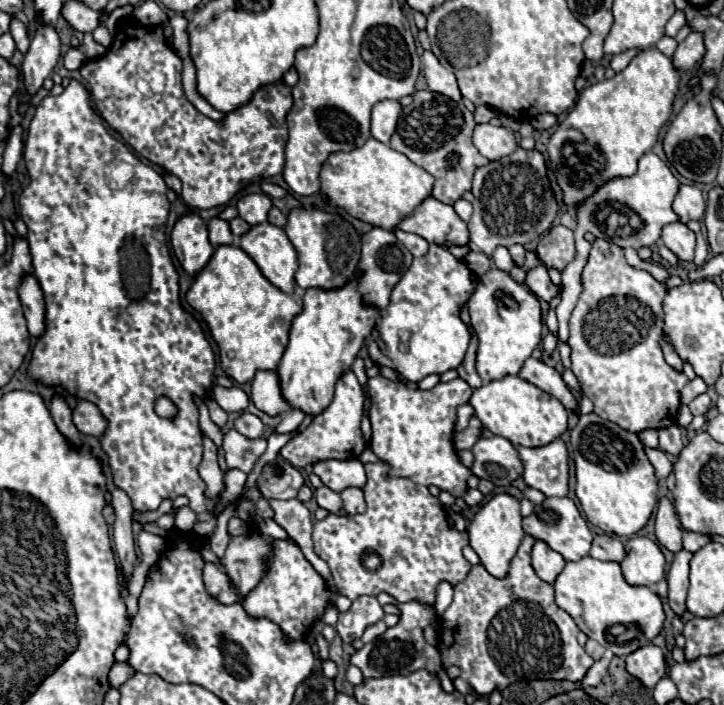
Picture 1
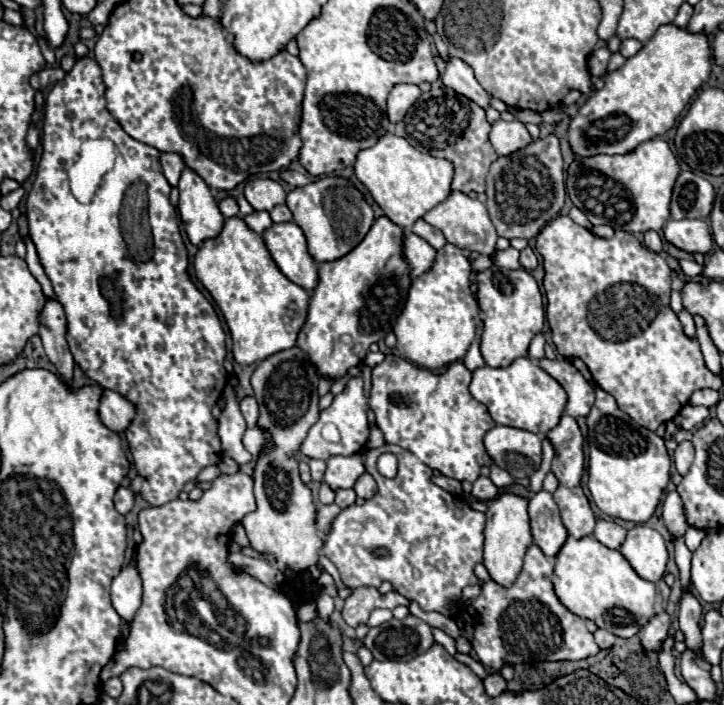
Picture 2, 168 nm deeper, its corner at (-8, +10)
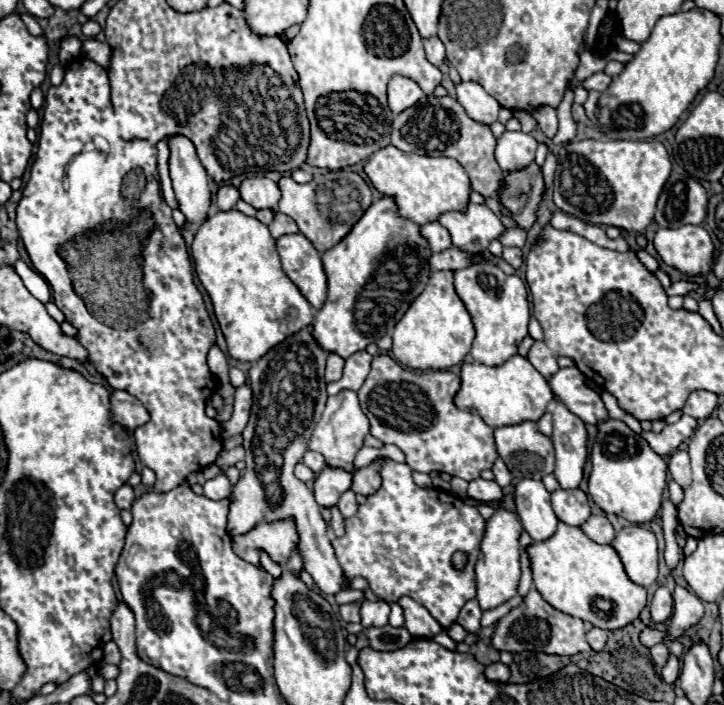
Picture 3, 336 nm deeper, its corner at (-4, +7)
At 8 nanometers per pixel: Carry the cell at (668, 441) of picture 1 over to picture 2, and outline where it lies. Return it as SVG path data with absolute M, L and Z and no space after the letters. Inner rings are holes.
M680 442L676 452L674 452L674 464L676 464L676 470L684 476L692 464L692 458L694 458L694 446L692 442Z

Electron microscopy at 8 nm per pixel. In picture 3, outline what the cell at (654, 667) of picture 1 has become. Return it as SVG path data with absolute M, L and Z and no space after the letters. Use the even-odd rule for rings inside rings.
M660 585L654 593L654 599L650 603L650 613L652 613L652 621L654 623L660 623L664 621L666 617L672 615L672 607L674 607L674 601L672 601L672 593L666 585Z

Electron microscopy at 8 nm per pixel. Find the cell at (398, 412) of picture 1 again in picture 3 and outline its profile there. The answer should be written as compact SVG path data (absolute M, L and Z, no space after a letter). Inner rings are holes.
M376 355L368 379L358 389L360 407L370 421L370 433L382 443L396 445L404 451L406 463L420 473L444 471L464 481L478 479L484 469L490 469L498 457L494 443L494 427L486 425L482 417L466 413L454 405L454 395L460 389L460 377L452 371L412 371L402 367L390 355Z

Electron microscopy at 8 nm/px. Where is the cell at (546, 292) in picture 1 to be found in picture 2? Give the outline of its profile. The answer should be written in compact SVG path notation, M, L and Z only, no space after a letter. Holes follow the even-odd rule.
M526 248L526 250L520 252L520 264L522 264L522 268L526 268L526 270L536 270L536 268L540 266L540 262L538 262L536 254L532 252L532 248Z

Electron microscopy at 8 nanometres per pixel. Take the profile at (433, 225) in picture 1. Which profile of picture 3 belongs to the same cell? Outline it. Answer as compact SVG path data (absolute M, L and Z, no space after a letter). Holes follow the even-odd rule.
M474 203L468 205L466 213L450 211L444 213L438 221L450 231L452 245L468 253L488 249L490 241L500 239L500 233L506 229L494 211L490 211L486 205Z

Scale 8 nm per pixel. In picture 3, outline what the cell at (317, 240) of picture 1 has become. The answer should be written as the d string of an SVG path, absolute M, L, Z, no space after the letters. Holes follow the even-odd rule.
M348 169L316 175L306 185L296 183L292 177L282 177L278 181L278 187L282 191L278 211L292 217L300 233L308 237L318 251L334 247L344 235L348 235L348 231L354 227L354 223L364 215L364 211L372 203L372 191L368 183L358 173Z

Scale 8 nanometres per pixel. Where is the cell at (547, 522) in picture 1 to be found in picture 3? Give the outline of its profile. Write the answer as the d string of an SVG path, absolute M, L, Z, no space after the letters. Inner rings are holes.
M558 489L552 493L552 509L566 525L582 525L590 517L588 497L582 489Z

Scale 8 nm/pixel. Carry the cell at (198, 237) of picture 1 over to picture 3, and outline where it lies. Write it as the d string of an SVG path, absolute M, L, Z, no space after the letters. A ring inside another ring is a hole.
M166 137L170 147L170 179L180 203L180 211L186 215L188 223L202 223L210 207L208 175L202 167L196 147L188 137Z

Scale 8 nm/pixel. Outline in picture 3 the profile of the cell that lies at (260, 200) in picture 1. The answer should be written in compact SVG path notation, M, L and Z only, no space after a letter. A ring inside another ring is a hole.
M248 177L240 183L240 195L246 203L256 209L276 209L280 201L280 189L272 179L266 177Z

